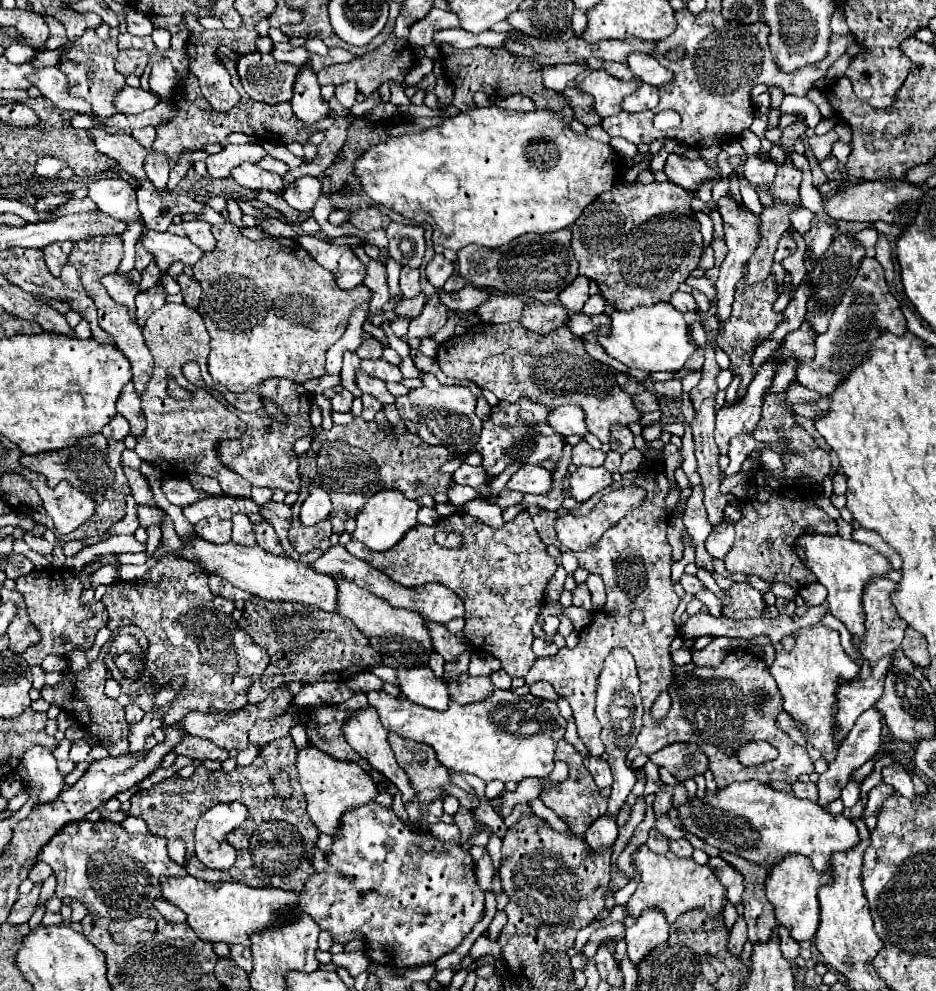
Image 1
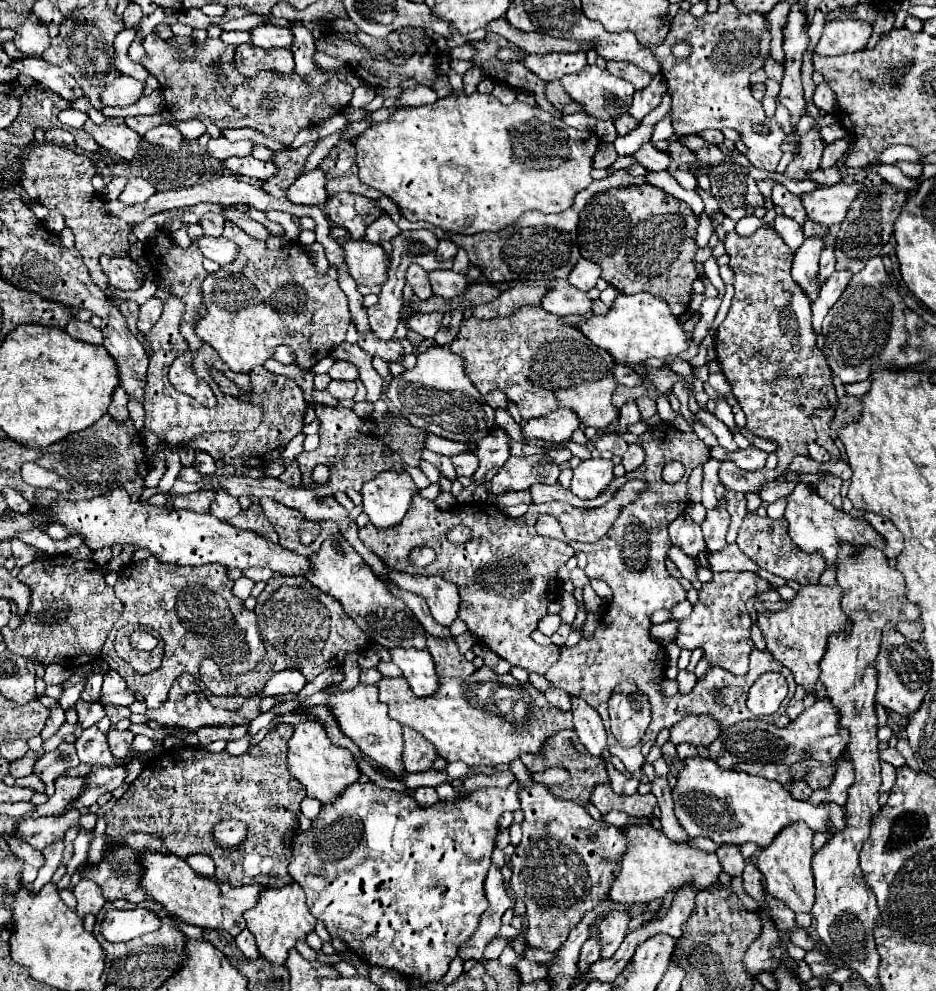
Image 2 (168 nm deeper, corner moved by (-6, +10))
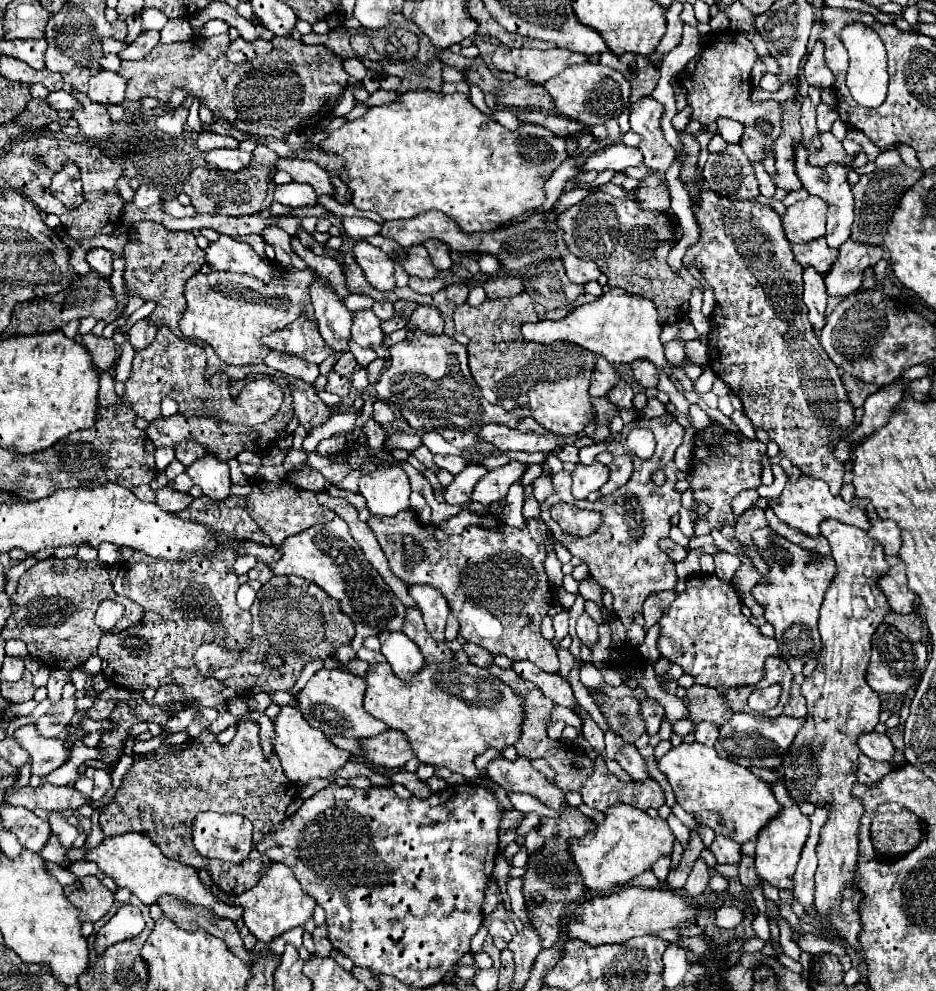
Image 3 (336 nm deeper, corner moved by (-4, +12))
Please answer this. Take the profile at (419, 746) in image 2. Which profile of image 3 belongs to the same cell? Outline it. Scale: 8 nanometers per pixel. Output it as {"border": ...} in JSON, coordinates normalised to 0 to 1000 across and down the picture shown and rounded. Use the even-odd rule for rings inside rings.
{"border":[[[410,738],[395,746],[382,746],[385,756],[391,768],[406,774],[429,774],[436,766],[440,766],[440,756],[436,756],[436,748],[432,748],[429,740]]]}

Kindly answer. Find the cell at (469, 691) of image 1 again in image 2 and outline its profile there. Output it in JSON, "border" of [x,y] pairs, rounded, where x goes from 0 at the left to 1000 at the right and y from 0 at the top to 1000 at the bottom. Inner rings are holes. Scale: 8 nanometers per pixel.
{"border":[[[457,641],[457,657],[464,665],[466,679],[470,685],[474,685],[474,683],[502,683],[509,677],[506,669],[498,667],[496,661],[489,659],[485,645],[474,647],[474,645],[464,645],[462,641]]]}

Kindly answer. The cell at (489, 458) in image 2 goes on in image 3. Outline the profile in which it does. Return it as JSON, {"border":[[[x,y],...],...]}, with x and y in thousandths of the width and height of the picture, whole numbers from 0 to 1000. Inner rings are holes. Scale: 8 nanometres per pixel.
{"border":[[[517,469],[498,471],[494,477],[489,477],[485,481],[485,485],[479,491],[472,493],[472,504],[481,510],[502,506],[502,499],[504,499],[504,493],[506,493],[509,485],[513,485],[519,477],[521,477],[521,473]]]}

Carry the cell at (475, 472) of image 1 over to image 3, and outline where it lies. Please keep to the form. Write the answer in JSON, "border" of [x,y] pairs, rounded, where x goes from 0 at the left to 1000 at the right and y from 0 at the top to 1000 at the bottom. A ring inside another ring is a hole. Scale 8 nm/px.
{"border":[[[464,459],[464,467],[470,471],[470,473],[476,473],[479,477],[487,479],[491,477],[498,469],[496,469],[496,463],[489,461],[489,459]]]}

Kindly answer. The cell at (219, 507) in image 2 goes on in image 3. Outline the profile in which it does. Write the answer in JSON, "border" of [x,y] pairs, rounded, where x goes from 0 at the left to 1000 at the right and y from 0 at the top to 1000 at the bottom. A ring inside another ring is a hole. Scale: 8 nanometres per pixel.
{"border":[[[220,457],[214,465],[199,471],[199,477],[207,485],[207,489],[212,489],[218,495],[218,499],[226,504],[241,504],[246,499],[246,473],[226,457]]]}

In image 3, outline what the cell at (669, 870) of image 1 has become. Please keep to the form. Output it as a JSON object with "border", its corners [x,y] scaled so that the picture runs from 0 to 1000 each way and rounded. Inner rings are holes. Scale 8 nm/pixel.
{"border":[[[658,810],[645,818],[645,828],[635,830],[637,837],[628,839],[622,845],[607,847],[607,857],[611,869],[622,885],[622,891],[639,901],[650,901],[658,893],[667,893],[675,889],[679,883],[692,879],[697,871],[718,861],[720,843],[709,826],[697,826],[692,820],[675,814]]]}

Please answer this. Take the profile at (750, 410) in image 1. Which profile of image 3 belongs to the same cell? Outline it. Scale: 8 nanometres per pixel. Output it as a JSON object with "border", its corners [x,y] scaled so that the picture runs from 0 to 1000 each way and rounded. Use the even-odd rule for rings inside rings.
{"border":[[[906,241],[897,249],[897,263],[889,267],[889,275],[880,282],[885,298],[906,298],[919,292],[921,275],[944,259],[942,247],[927,247]]]}

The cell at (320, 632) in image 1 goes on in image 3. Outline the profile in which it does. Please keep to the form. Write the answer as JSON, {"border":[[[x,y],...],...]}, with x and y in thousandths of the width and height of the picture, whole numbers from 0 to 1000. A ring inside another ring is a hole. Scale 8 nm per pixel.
{"border":[[[291,582],[274,598],[274,606],[267,613],[269,619],[269,649],[250,659],[231,649],[216,651],[207,659],[209,673],[216,681],[229,683],[241,693],[248,693],[256,705],[267,705],[278,697],[310,697],[318,687],[325,671],[338,663],[355,663],[365,651],[378,643],[376,625],[365,619],[363,608],[346,598],[338,588],[323,582]],[[282,659],[295,659],[301,663],[299,675],[282,675],[278,663]]]}

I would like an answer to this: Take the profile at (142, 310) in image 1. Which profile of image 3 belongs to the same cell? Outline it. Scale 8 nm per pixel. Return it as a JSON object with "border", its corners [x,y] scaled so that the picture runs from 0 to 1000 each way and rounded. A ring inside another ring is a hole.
{"border":[[[150,322],[139,334],[137,334],[137,344],[145,354],[156,352],[167,340],[167,332],[162,332],[162,328],[158,328],[156,322]]]}

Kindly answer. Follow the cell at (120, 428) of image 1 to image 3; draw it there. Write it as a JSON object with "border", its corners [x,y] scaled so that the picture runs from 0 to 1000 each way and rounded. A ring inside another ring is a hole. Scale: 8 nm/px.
{"border":[[[105,374],[107,378],[107,393],[105,393],[105,409],[111,411],[111,409],[124,409],[126,407],[126,399],[122,395],[122,382],[118,376],[109,376]]]}

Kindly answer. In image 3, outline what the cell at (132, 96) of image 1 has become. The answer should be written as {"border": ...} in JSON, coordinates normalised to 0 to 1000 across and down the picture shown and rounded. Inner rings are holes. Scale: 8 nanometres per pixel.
{"border":[[[107,72],[103,76],[96,78],[96,86],[94,86],[94,100],[98,104],[130,104],[132,102],[132,90],[135,84],[130,82],[130,78],[126,74],[120,72]]]}

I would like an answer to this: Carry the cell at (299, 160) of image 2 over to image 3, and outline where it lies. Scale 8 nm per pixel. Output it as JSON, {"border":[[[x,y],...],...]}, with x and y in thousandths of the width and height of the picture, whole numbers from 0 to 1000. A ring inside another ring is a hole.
{"border":[[[276,146],[269,152],[269,166],[256,173],[237,173],[229,166],[218,164],[207,179],[203,181],[203,201],[209,215],[239,215],[239,217],[274,217],[288,209],[293,185],[288,183],[291,162],[295,162],[295,154],[282,146]]]}

